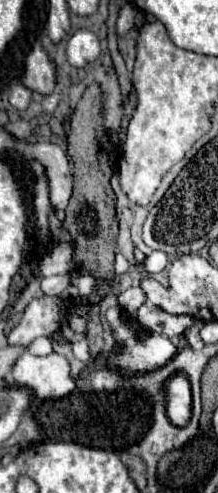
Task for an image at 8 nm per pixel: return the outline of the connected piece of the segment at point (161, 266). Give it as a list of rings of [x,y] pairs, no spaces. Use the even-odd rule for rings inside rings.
[[[155,250],[155,252],[151,252],[151,254],[145,258],[143,270],[145,270],[147,274],[157,274],[157,272],[165,270],[167,262],[169,262],[169,256],[163,254],[163,252],[159,252],[159,250]]]

